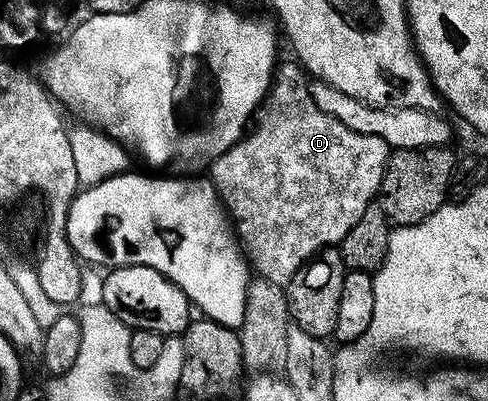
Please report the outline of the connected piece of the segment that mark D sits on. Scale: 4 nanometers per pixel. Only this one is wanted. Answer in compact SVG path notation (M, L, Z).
M291 63L279 69L255 121L256 129L254 124L230 150L215 157L210 173L244 255L261 277L281 286L320 249L339 245L353 226L367 217L368 203L377 199L390 155L389 144L382 137L356 133L328 115L304 85L301 65Z

